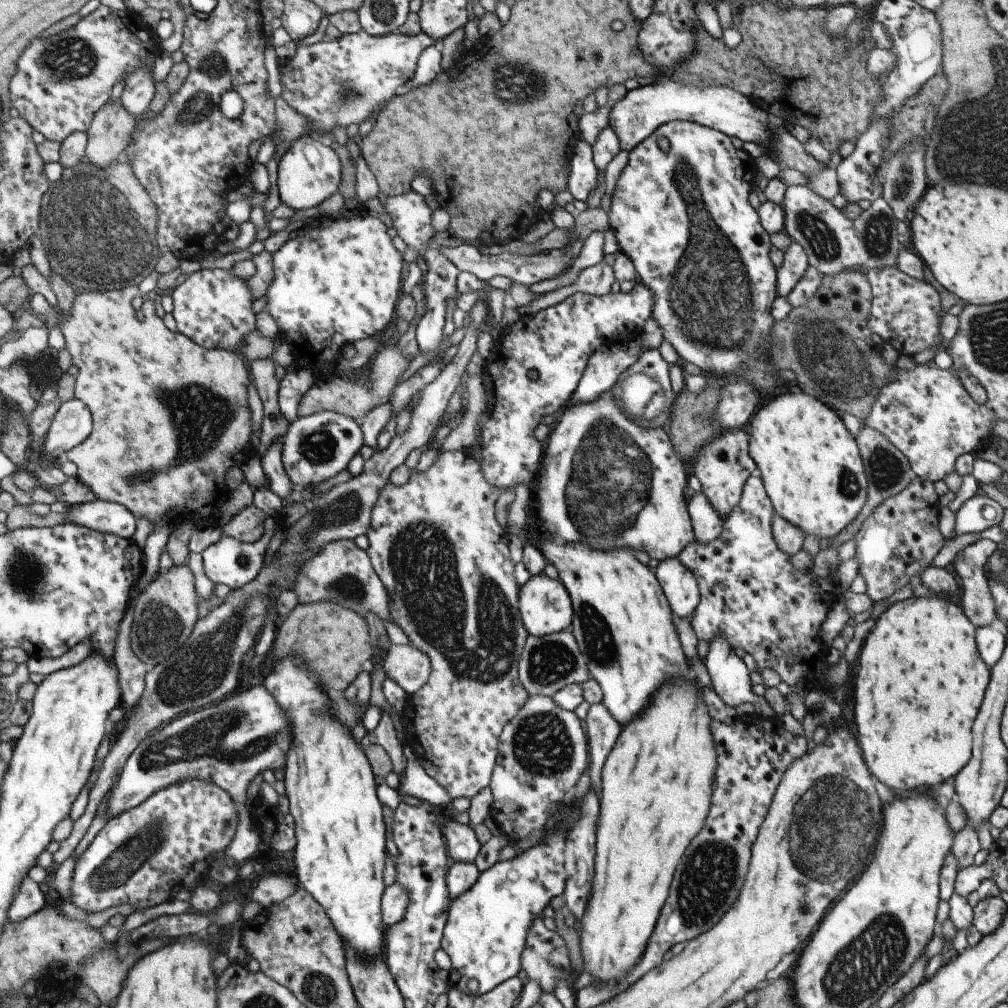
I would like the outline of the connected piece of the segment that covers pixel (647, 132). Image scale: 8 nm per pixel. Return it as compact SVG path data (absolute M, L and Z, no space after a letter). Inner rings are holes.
M676 81L639 85L626 91L621 100L609 105L607 126L615 133L619 148L625 152L633 150L641 140L651 136L658 126L669 121L691 121L714 128L728 137L736 136L741 142L752 142L767 146L767 113L751 102L739 91L726 86L699 88L694 84L679 84Z

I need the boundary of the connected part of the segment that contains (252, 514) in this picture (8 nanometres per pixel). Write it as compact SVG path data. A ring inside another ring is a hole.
M245 507L220 527L221 538L231 537L242 543L255 542L263 534L263 518L265 515L258 508Z

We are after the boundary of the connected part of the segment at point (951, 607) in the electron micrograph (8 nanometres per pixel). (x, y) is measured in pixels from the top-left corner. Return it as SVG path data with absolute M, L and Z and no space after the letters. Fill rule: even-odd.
M933 595L914 596L905 598L901 601L890 604L877 617L872 629L866 634L861 642L860 651L857 654L857 664L855 674L853 722L855 723L855 732L857 732L856 741L869 772L873 778L877 778L881 784L885 784L891 790L913 790L919 786L931 788L935 784L941 784L947 778L955 776L963 765L969 760L972 747L971 722L975 720L975 714L979 712L979 706L983 702L983 690L987 688L989 682L989 669L982 658L979 658L977 646L975 644L975 627L967 620L961 607L955 602L951 602L948 596Z

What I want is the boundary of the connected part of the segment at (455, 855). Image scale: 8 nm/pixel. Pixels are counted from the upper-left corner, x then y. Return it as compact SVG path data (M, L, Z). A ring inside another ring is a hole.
M449 818L443 822L441 834L443 834L450 862L474 862L480 844L475 838L472 827L459 824Z

